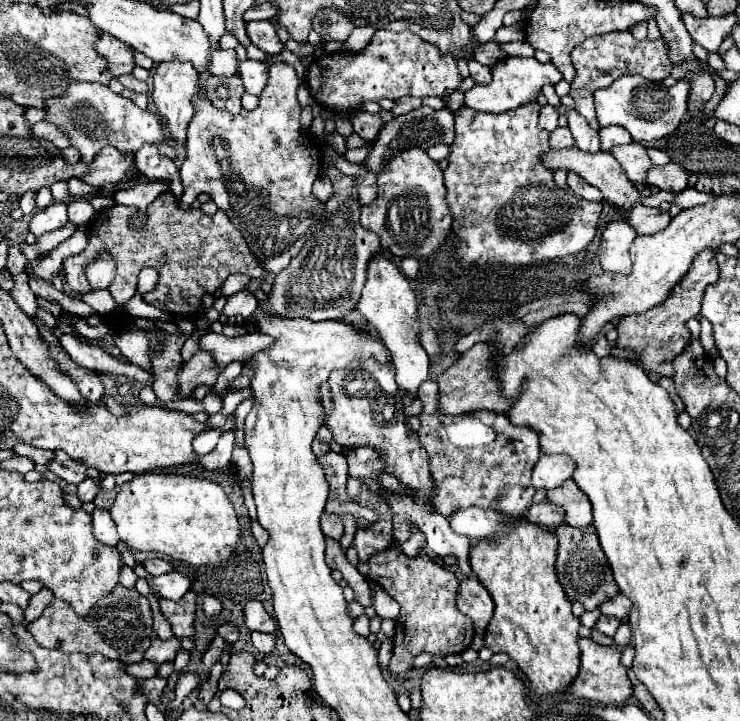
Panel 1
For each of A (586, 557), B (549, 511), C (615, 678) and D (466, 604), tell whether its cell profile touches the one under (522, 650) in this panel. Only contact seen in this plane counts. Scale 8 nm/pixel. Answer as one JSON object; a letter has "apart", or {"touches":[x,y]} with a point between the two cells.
{"A":{"touches":[555,567]},"B":{"touches":[537,524]},"C":{"touches":[579,663]},"D":{"touches":[491,599]}}

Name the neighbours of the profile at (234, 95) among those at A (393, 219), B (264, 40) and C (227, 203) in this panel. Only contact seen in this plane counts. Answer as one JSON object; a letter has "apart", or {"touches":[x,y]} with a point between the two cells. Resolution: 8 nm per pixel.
{"A":"apart","B":"apart","C":{"touches":[214,105]}}

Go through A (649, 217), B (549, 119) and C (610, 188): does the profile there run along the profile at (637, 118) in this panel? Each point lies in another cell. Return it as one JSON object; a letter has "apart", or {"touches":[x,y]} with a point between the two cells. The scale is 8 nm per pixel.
{"A":"apart","B":"apart","C":"apart"}

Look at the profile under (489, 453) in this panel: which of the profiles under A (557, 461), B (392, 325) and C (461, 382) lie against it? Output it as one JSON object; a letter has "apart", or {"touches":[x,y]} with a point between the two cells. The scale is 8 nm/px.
{"A":{"touches":[531,473]},"B":{"touches":[420,385]},"C":{"touches":[443,411]}}

